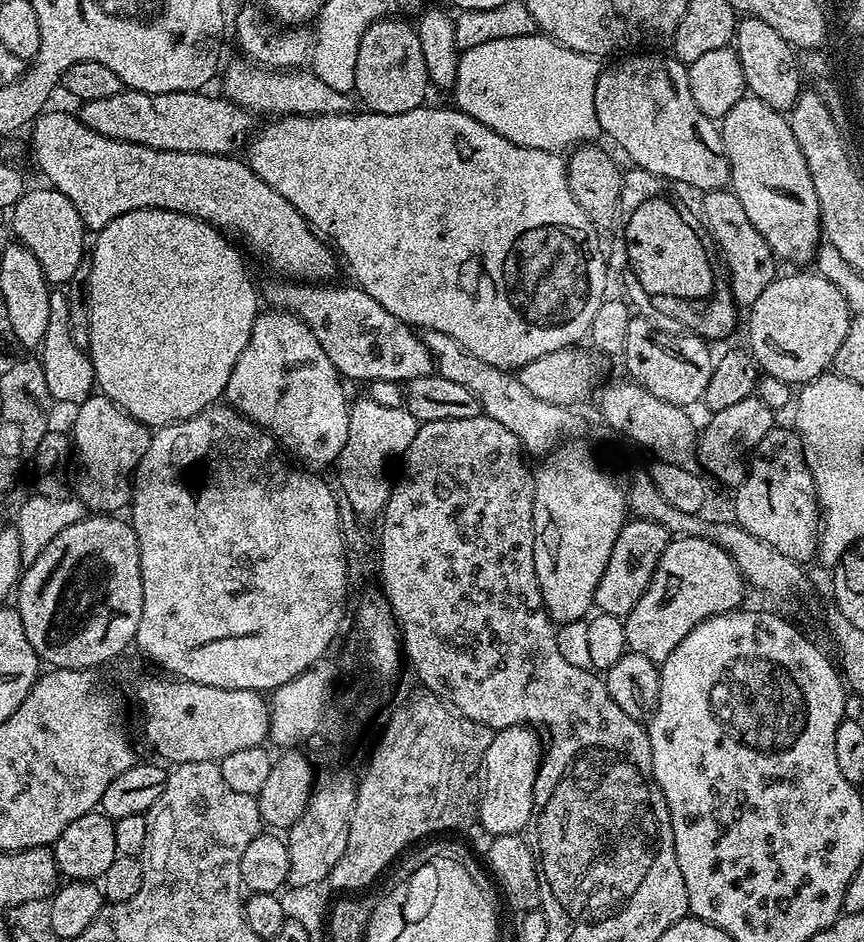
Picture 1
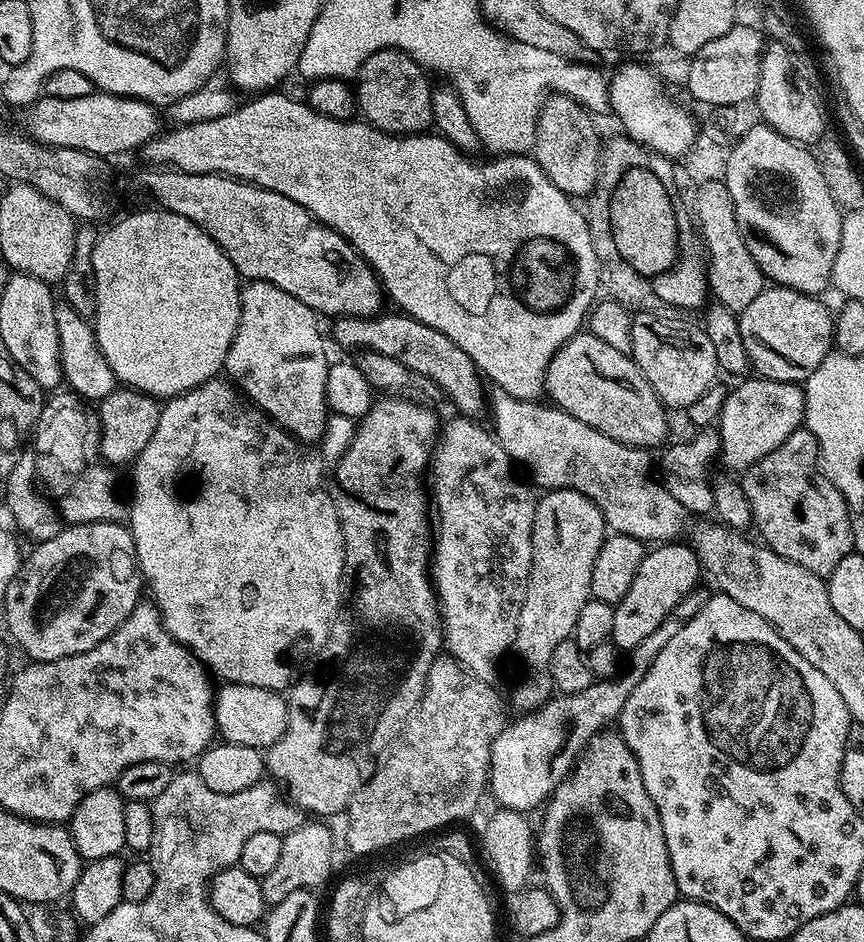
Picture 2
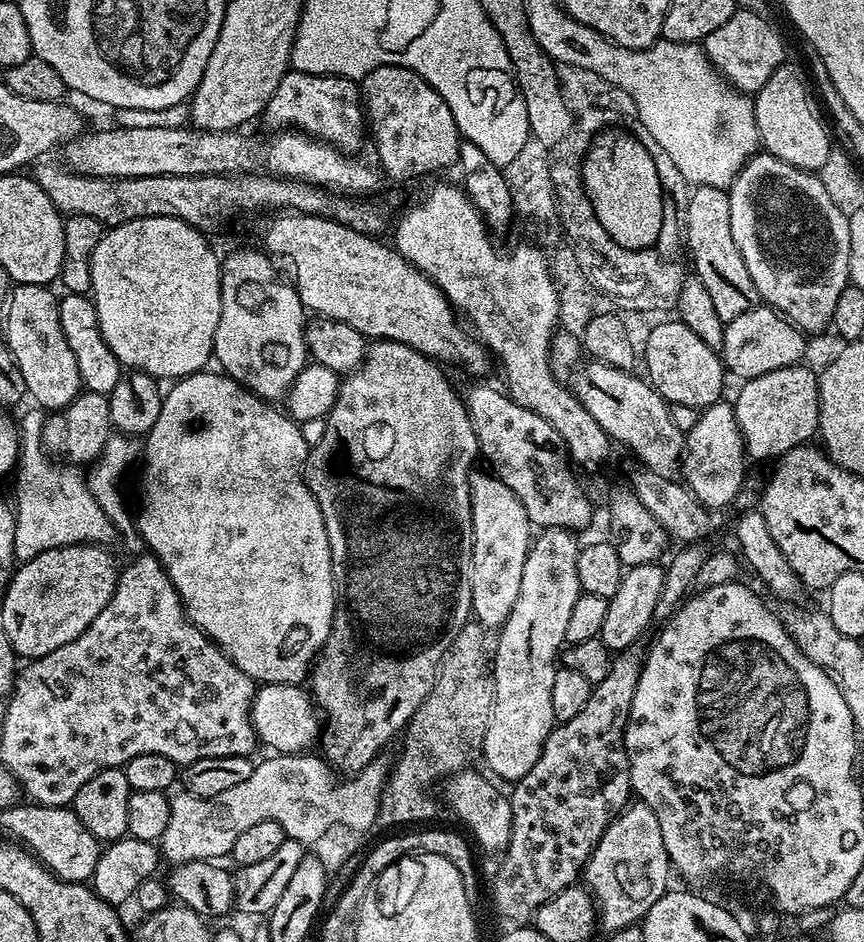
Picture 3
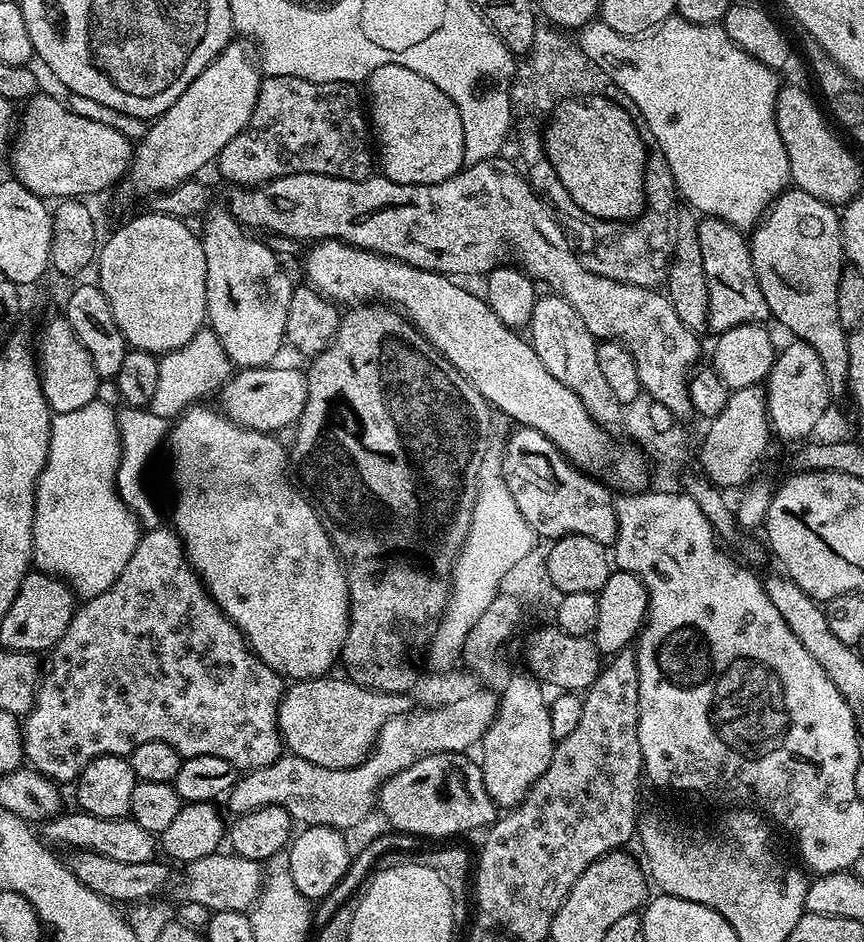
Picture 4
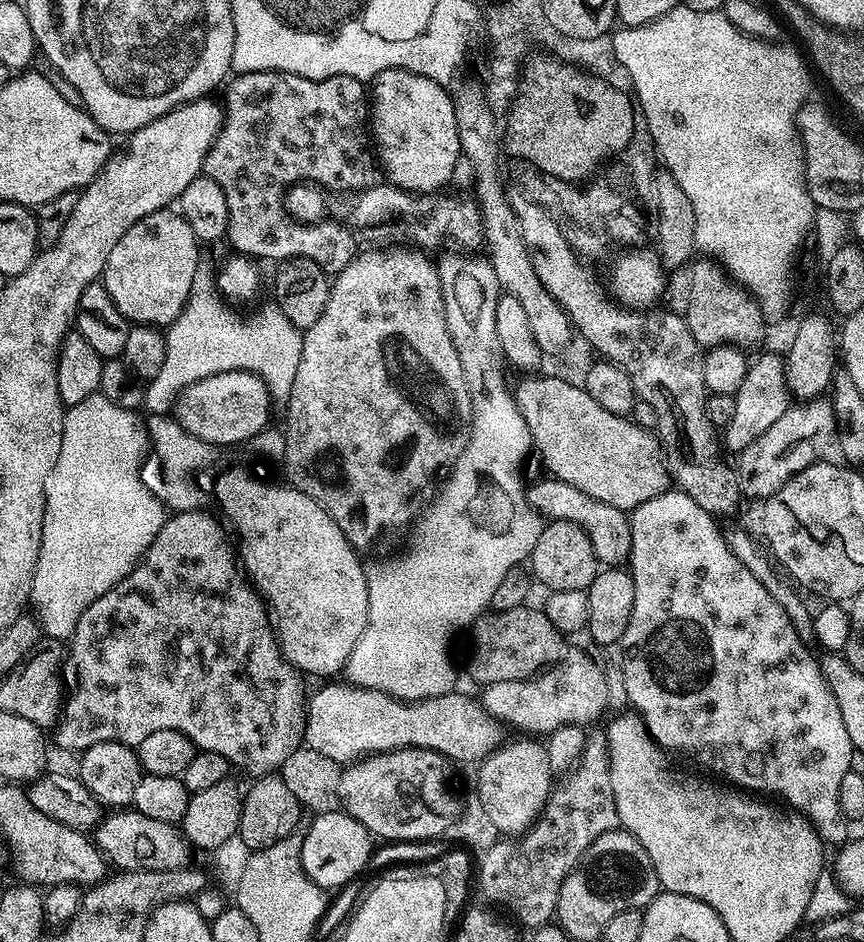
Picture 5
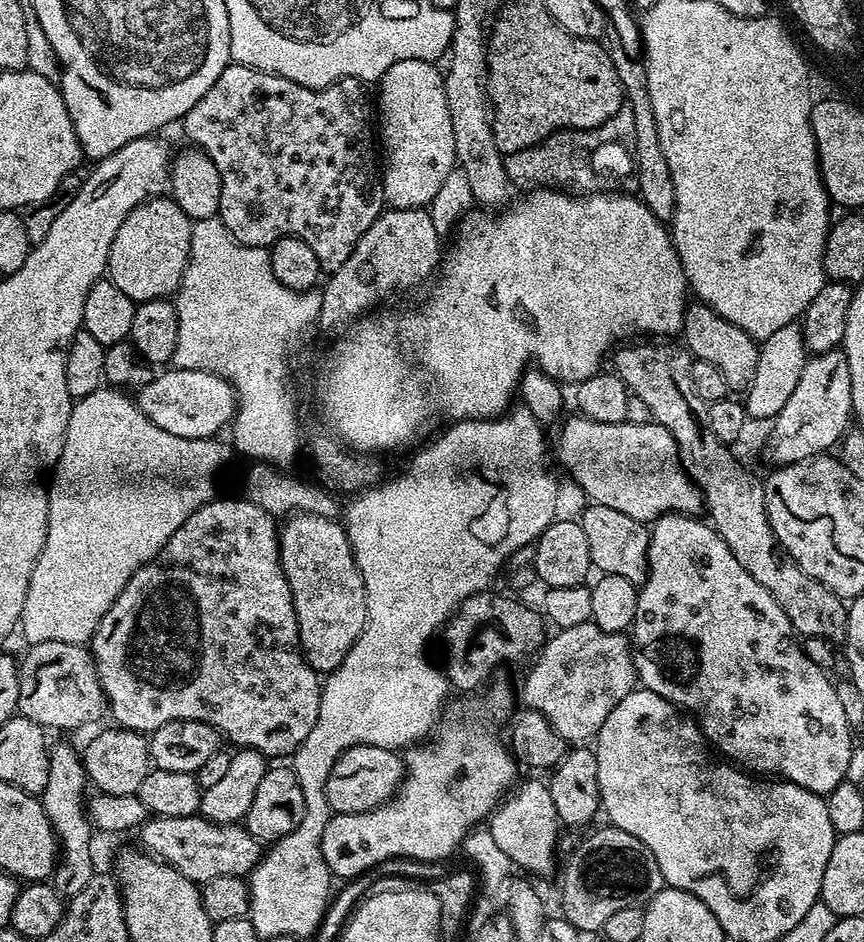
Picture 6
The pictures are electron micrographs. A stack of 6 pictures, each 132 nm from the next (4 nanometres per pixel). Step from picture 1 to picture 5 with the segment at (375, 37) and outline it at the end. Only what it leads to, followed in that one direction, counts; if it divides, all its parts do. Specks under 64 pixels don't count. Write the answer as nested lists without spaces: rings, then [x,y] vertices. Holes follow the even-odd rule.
[[[391,68],[390,70],[382,70],[374,77],[370,84],[370,135],[374,141],[375,147],[378,149],[378,164],[382,169],[383,175],[386,177],[387,183],[394,184],[403,192],[411,192],[413,194],[436,194],[441,191],[440,188],[452,175],[456,172],[456,163],[461,163],[462,153],[460,151],[460,139],[458,138],[458,124],[456,115],[454,114],[454,106],[452,105],[452,92],[445,85],[440,84],[437,80],[426,78],[422,74],[414,74],[405,68]]]

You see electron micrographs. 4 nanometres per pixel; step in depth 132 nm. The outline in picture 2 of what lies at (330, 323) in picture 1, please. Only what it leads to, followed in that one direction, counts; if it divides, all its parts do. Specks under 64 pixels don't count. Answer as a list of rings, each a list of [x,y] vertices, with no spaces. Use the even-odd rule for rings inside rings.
[[[377,314],[365,317],[341,316],[333,323],[336,325],[332,328],[332,336],[344,348],[360,348],[356,350],[367,350],[377,352],[378,354],[386,354],[386,358],[394,358],[394,362],[402,362],[402,366],[406,366],[410,371],[430,378],[430,382],[434,382],[440,387],[441,393],[446,397],[446,400],[448,396],[449,402],[456,407],[455,411],[459,415],[469,418],[480,418],[483,412],[485,415],[485,381],[482,379],[475,362],[470,358],[470,354],[466,354],[466,350],[462,350],[462,346],[458,346],[458,342],[450,342],[450,338],[446,338],[446,334],[442,334],[422,322],[418,322],[413,316],[405,316],[403,314],[395,314],[396,316],[384,315]]]

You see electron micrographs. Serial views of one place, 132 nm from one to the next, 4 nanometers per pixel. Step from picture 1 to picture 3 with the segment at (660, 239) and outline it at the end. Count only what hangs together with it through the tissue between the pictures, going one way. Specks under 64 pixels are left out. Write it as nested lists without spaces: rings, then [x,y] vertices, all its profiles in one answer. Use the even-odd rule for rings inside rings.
[[[601,130],[597,133],[582,159],[579,176],[584,182],[585,194],[589,196],[590,206],[593,207],[594,214],[598,222],[602,224],[603,230],[606,230],[618,246],[626,247],[630,252],[638,251],[640,248],[655,249],[662,230],[666,193],[660,184],[654,158],[631,131],[612,131],[614,130]]]

